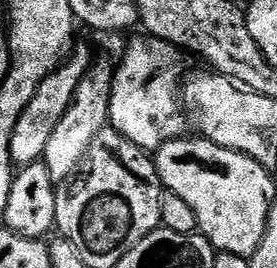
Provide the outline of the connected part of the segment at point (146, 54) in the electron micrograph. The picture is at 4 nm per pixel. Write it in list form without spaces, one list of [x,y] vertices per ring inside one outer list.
[[[142,35],[123,53],[115,65],[109,99],[109,125],[129,143],[148,151],[184,136],[185,110],[181,104],[181,86],[188,76],[188,58],[184,50],[160,37]]]

